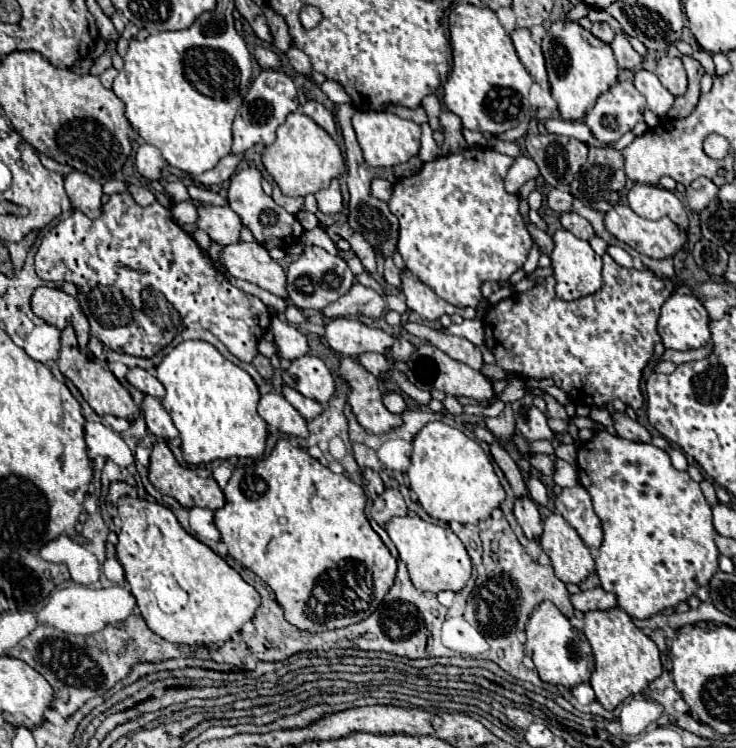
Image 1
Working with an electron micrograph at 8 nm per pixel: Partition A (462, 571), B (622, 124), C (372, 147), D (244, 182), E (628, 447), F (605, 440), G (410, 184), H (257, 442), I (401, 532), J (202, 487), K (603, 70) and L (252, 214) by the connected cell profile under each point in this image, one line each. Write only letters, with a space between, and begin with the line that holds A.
A I
B
C
D L
E F
G
H
J
K

